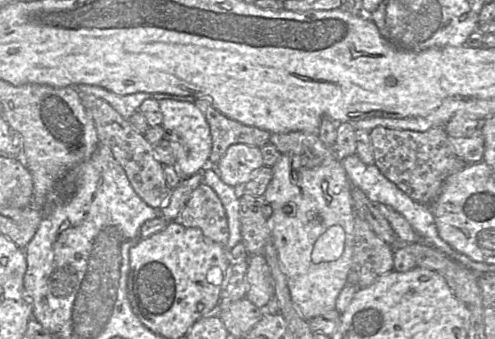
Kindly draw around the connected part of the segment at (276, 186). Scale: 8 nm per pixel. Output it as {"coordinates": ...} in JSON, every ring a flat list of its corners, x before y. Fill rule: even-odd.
{"coordinates":[[281,154,272,167,273,177,263,195,271,207,271,241,277,250,280,270,286,276,291,300,301,316,309,321,336,308,337,298,347,283,352,269,354,250,354,203,352,184,336,156,327,164,308,169,293,160,294,156],[339,225,345,231,345,249,342,256,331,262,314,263,311,258,318,237,328,228]]}

